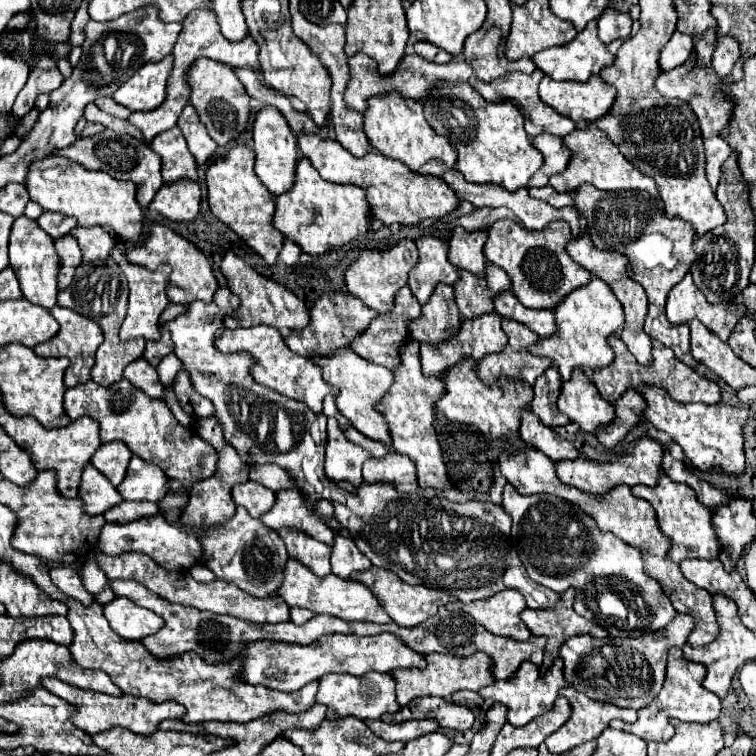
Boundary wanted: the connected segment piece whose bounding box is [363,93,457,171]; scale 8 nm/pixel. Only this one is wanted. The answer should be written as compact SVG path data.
M389 93L385 97L373 97L369 99L369 109L365 115L365 133L371 141L371 147L377 149L381 155L387 155L391 159L399 159L405 163L411 171L417 171L421 165L425 165L431 159L443 161L447 167L455 167L455 149L451 147L447 137L437 135L431 125L425 121L423 105L413 99L401 99L397 93Z

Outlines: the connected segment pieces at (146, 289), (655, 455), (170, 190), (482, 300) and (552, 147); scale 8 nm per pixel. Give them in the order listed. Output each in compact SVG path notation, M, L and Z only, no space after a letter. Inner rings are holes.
M115 247L111 251L111 257L117 261L121 271L125 273L129 281L129 309L127 317L121 325L121 339L133 339L133 337L143 337L143 339L153 339L157 341L161 337L159 333L159 315L169 307L169 295L167 295L167 285L169 285L169 265L161 265L157 271L149 271L141 265L133 265L125 253Z
M643 437L635 451L627 457L621 457L617 461L611 461L611 463L599 463L599 461L591 461L591 459L565 459L565 461L559 461L557 463L557 477L565 483L565 485L571 485L571 487L577 487L585 493L593 493L593 495L603 495L603 493L609 493L609 489L613 489L615 485L621 485L621 483L627 483L627 485L639 485L639 483L645 483L645 485L653 485L659 481L661 477L661 457L663 457L665 449L661 447L661 443L657 443L655 439L649 439L649 437Z
M179 179L175 183L165 183L149 203L149 209L171 221L193 221L199 213L199 201L199 185L191 179Z
M487 263L485 279L465 271L459 273L461 273L461 281L453 289L455 289L457 307L461 311L461 317L465 319L473 319L485 313L495 313L493 297L497 297L497 293L511 289L511 281L505 269L499 269L497 265L491 263Z
M541 133L541 135L533 137L531 143L543 153L545 163L531 177L527 187L543 187L543 185L547 185L551 175L557 175L557 173L565 171L565 167L569 165L569 155L571 153L565 149L563 137L553 137L551 133Z

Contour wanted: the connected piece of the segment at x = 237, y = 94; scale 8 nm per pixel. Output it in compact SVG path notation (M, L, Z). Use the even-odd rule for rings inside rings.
M197 59L195 65L189 69L187 81L191 85L189 103L197 109L201 123L207 127L211 139L217 145L227 145L239 133L247 131L249 115L251 115L251 105L249 105L251 97L245 93L233 67L221 61L213 61L213 59Z

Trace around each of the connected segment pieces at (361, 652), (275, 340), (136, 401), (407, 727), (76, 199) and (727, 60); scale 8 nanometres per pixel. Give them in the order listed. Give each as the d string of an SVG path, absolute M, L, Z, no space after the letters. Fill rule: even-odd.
M381 633L373 637L359 635L325 635L313 645L289 645L277 641L255 641L247 643L247 649L241 651L245 661L243 679L251 685L265 685L277 691L297 691L313 679L321 679L327 673L349 673L365 675L369 671L389 673L401 667L425 667L425 657L417 651L405 647L405 643L393 633Z
M265 325L238 328L238 329L225 329L223 335L215 341L215 345L223 351L223 353L235 353L235 351L247 351L255 357L257 365L253 365L251 375L257 383L289 397L289 399L297 399L301 403L305 403L313 413L321 413L321 403L325 395L337 395L337 391L327 385L321 377L321 367L315 365L311 359L305 359L297 353L293 353L285 341L283 335L277 329Z
M125 377L121 381L115 381L109 387L101 387L95 381L87 381L81 383L77 387L71 387L65 391L65 413L71 419L89 415L95 421L99 421L101 425L101 441L123 441L137 457L159 465L169 481L177 481L181 483L185 489L189 489L193 483L207 479L215 473L217 469L217 451L213 449L213 445L209 445L207 441L203 441L195 429L187 429L181 423L177 423L177 419L173 417L173 413L169 411L169 407L165 405L163 399L151 399L145 393L141 393L141 389L133 387L133 383L129 383Z
M377 719L377 721L365 721L365 725L369 725L369 729L385 741L409 741L409 739L415 739L415 737L421 737L439 729L437 721L433 719L405 721L405 723L385 723Z
M47 157L41 161L33 161L25 185L29 197L43 209L75 217L81 227L111 227L115 235L125 241L139 241L139 237L143 235L143 211L135 199L137 187L131 181L113 179L109 173L103 171L87 171L83 165L67 157Z
M717 35L715 49L713 49L713 69L719 77L727 77L733 71L733 65L739 61L741 49L737 45L737 39Z

